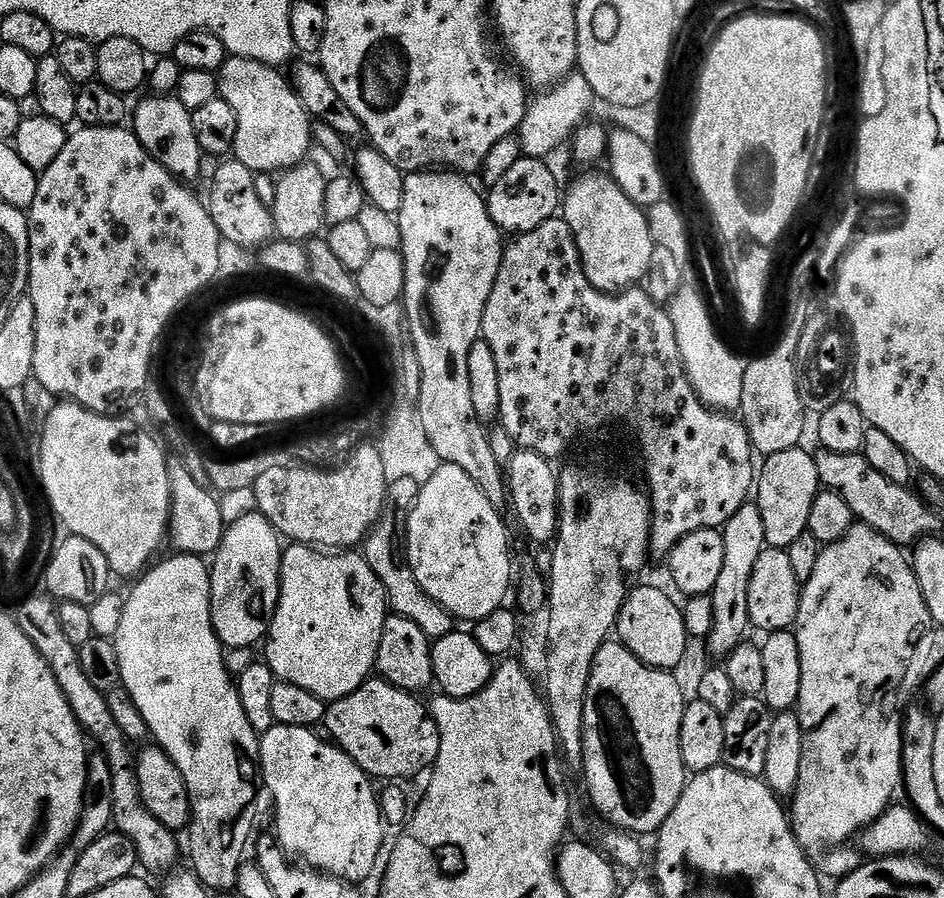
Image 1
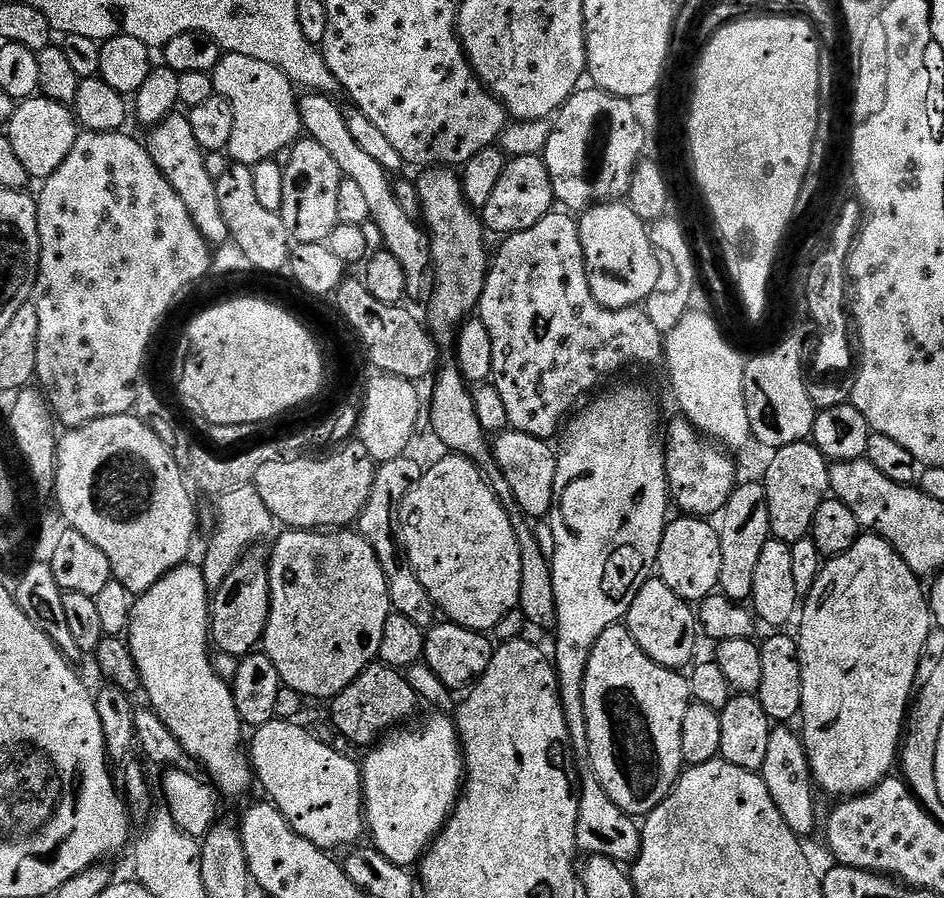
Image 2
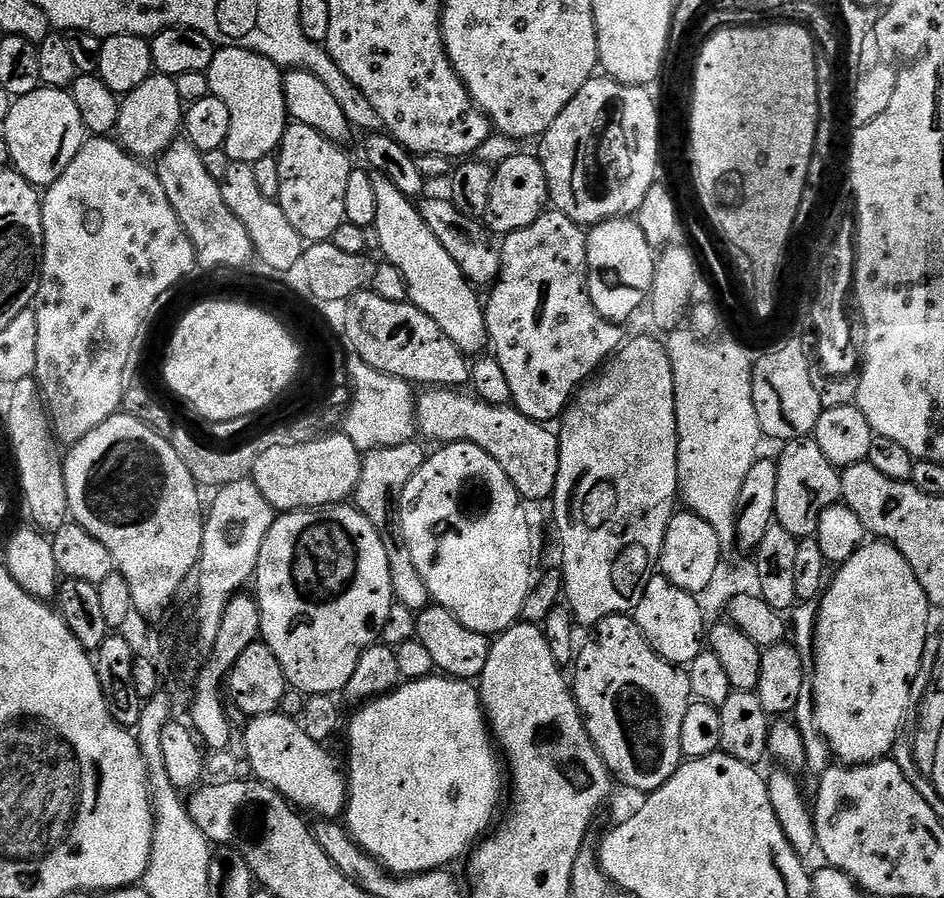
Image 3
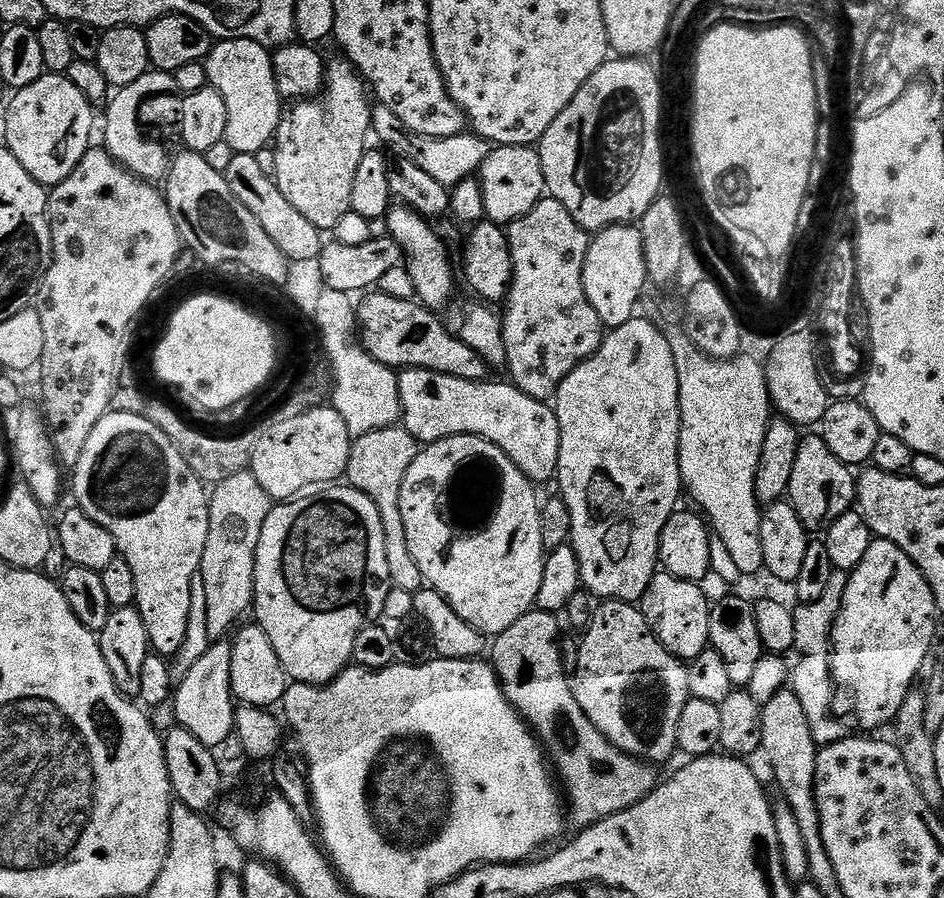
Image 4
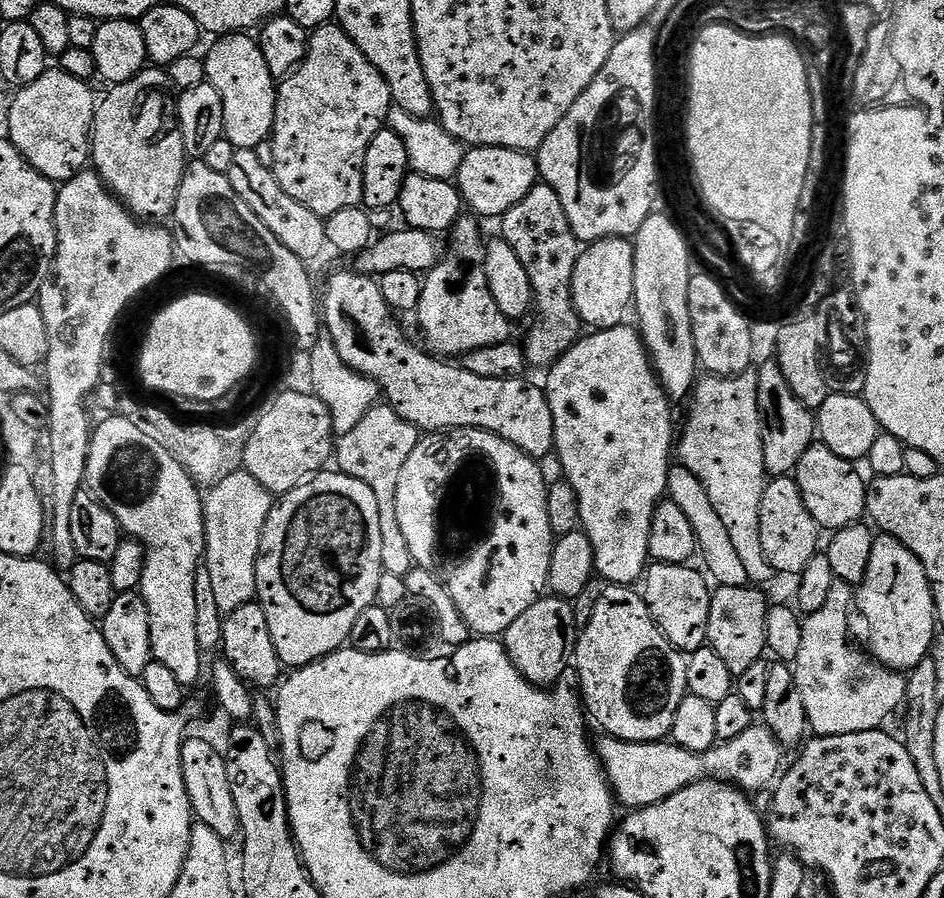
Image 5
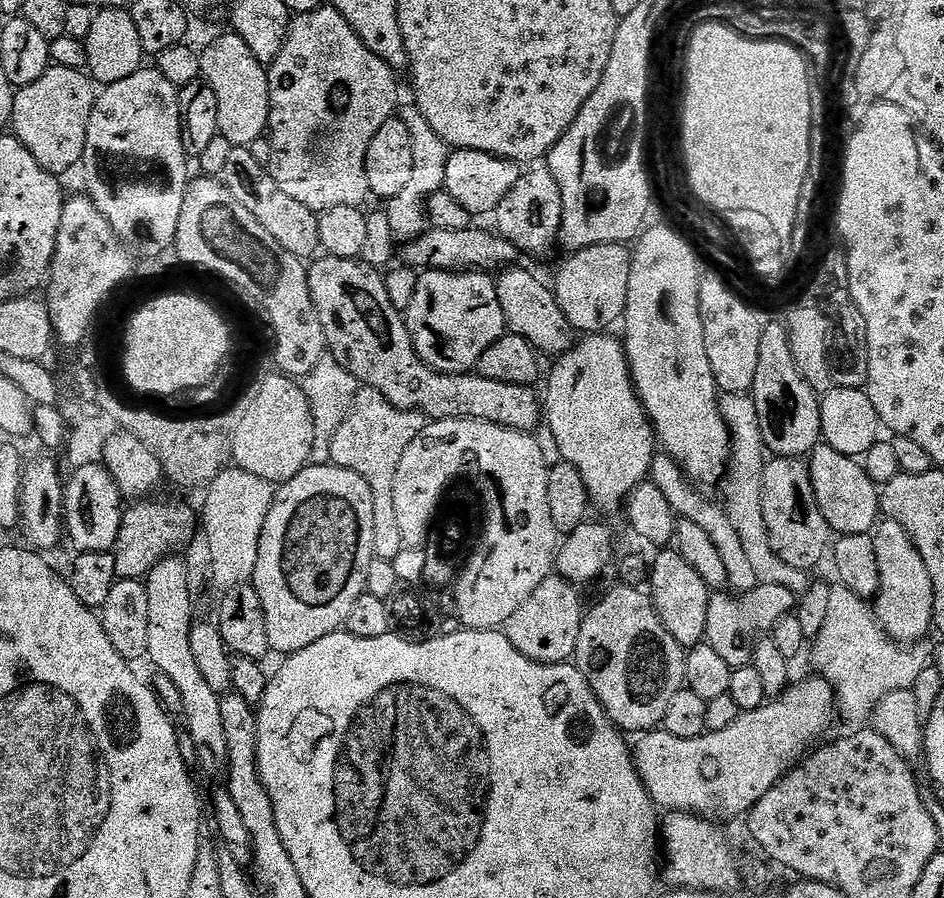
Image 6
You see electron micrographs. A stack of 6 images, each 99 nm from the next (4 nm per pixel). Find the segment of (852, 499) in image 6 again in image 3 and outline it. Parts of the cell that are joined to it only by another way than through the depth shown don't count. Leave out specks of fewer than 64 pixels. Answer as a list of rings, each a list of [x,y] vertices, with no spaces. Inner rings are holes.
[[[812,436],[787,441],[781,448],[784,449],[780,458],[775,461],[778,484],[774,520],[782,526],[782,530],[790,530],[797,540],[806,540],[815,537],[822,510],[841,503],[840,472],[836,465],[829,462],[826,454],[822,454],[822,446],[818,446]]]

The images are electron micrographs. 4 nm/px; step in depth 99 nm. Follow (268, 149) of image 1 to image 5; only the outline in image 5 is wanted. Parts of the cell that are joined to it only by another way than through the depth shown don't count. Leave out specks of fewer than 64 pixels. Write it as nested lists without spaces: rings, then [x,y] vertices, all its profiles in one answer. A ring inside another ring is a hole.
[[[224,34],[208,56],[203,57],[204,74],[207,83],[222,94],[222,114],[224,115],[224,139],[233,144],[235,149],[259,149],[260,143],[272,135],[278,82],[266,66],[259,43],[251,40],[248,34]]]

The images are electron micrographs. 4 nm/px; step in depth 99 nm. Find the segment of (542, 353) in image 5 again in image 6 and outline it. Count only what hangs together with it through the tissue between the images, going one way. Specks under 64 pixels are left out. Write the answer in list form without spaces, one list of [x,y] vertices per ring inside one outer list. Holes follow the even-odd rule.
[[[536,166],[533,172],[525,171],[514,182],[514,190],[502,198],[494,219],[495,231],[509,240],[515,249],[529,252],[532,256],[544,256],[558,244],[562,214],[566,203],[565,189],[557,182],[556,175],[547,166]]]

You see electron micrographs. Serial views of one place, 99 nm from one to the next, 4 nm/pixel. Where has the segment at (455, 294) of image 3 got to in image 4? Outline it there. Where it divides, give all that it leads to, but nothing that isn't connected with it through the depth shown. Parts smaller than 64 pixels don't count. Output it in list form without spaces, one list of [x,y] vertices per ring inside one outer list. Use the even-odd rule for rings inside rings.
[[[393,206],[386,217],[387,235],[399,246],[403,267],[408,269],[414,284],[415,299],[429,310],[441,310],[452,300],[452,264],[448,261],[448,248],[431,228],[429,221],[412,208]]]

